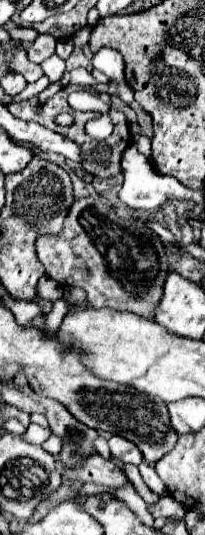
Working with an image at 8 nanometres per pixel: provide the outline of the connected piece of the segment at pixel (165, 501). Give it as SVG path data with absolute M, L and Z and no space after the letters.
M163 495L159 499L159 503L151 509L153 517L181 517L183 519L185 513L187 513L187 509L181 503L177 503L173 497L169 497L169 495Z

